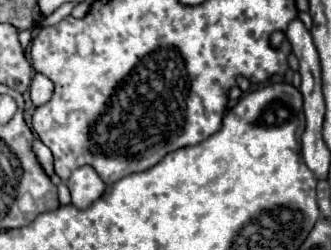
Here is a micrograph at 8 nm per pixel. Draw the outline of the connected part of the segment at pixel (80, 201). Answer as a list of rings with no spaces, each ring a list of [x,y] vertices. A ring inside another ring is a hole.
[[[92,166],[76,168],[66,184],[72,194],[72,204],[80,210],[88,208],[94,200],[98,200],[104,194],[104,182]]]

